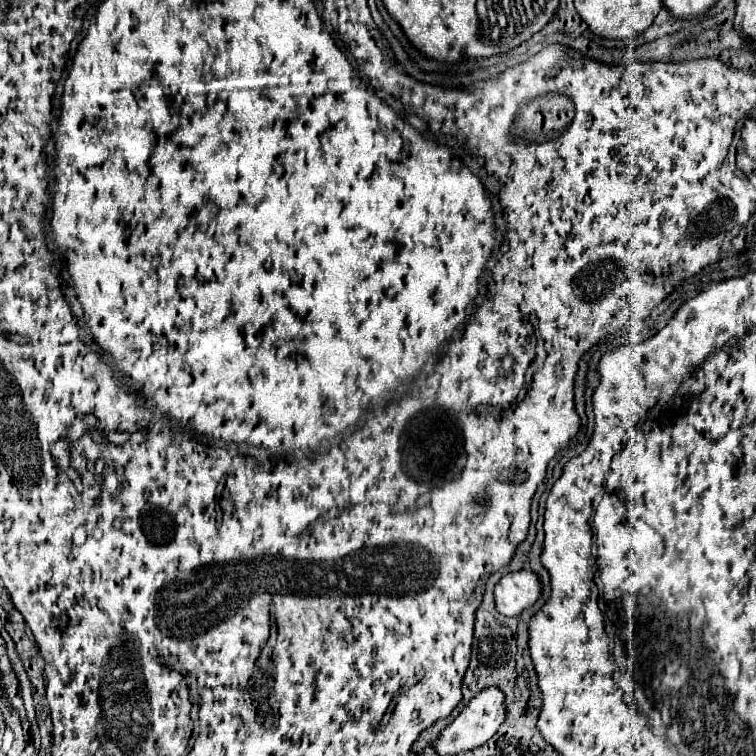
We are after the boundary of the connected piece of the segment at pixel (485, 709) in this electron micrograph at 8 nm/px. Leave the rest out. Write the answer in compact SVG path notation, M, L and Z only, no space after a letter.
M498 687L482 689L464 709L462 713L442 731L440 739L434 743L434 749L440 755L458 755L464 751L472 751L476 747L482 747L488 739L494 737L494 733L500 729L500 725L506 721L506 707L504 707L504 693Z

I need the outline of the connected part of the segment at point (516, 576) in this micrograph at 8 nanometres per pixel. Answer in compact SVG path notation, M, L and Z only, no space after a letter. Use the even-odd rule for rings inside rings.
M522 569L502 577L494 587L496 609L506 617L518 617L524 609L532 607L542 595L542 583L530 569Z

